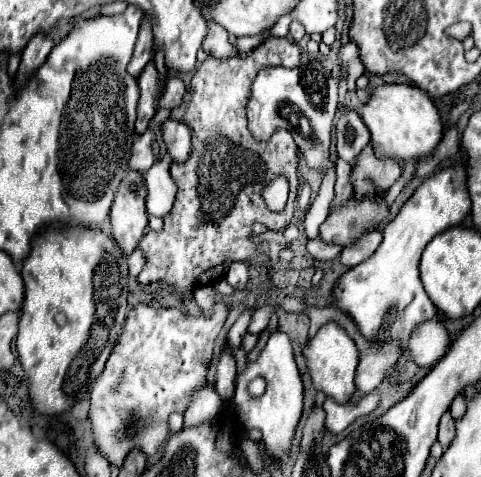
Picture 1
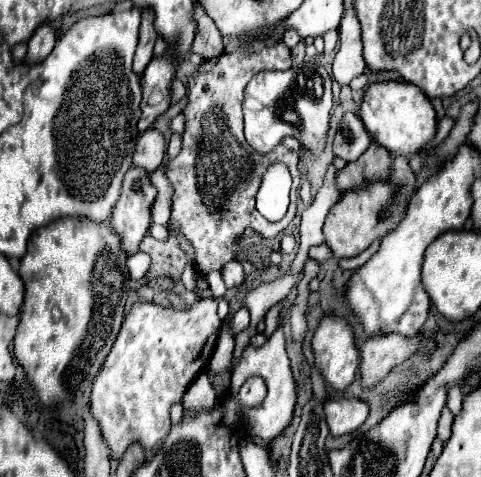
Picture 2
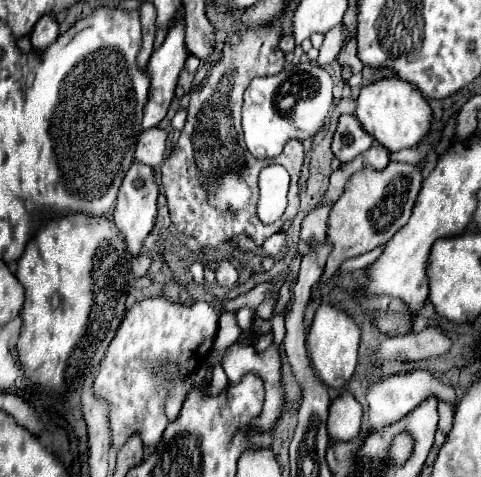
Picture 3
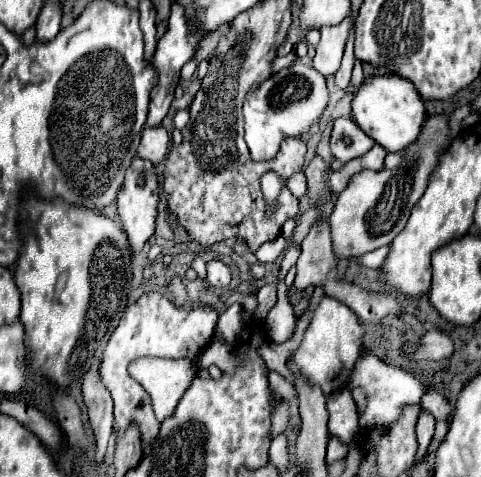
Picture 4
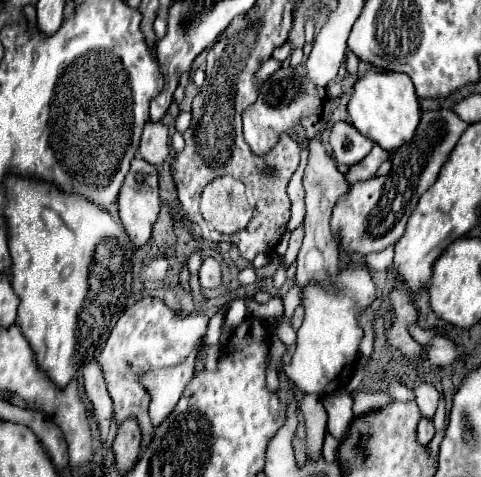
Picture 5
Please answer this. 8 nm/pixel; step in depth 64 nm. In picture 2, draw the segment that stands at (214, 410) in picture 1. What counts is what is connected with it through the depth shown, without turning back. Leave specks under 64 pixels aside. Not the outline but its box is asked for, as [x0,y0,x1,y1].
[182,372,218,412]

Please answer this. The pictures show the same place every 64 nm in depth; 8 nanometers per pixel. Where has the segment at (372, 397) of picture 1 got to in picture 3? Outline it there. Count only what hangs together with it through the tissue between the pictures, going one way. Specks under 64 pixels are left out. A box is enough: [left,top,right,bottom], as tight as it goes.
[328,392,362,442]

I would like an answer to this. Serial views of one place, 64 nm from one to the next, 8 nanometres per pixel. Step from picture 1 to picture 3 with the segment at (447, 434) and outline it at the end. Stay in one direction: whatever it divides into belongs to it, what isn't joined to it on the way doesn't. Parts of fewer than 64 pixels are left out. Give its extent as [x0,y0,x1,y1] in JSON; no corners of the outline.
[438,400,454,434]

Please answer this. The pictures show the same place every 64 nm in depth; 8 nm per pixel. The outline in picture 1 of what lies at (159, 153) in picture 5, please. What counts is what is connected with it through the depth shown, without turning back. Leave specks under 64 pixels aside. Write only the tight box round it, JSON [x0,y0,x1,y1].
[128,130,158,172]

